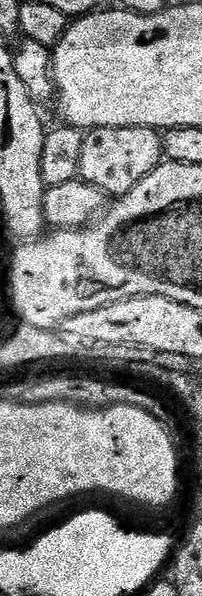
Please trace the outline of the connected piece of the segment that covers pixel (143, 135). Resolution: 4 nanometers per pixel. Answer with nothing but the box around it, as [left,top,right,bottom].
[78,126,164,196]

